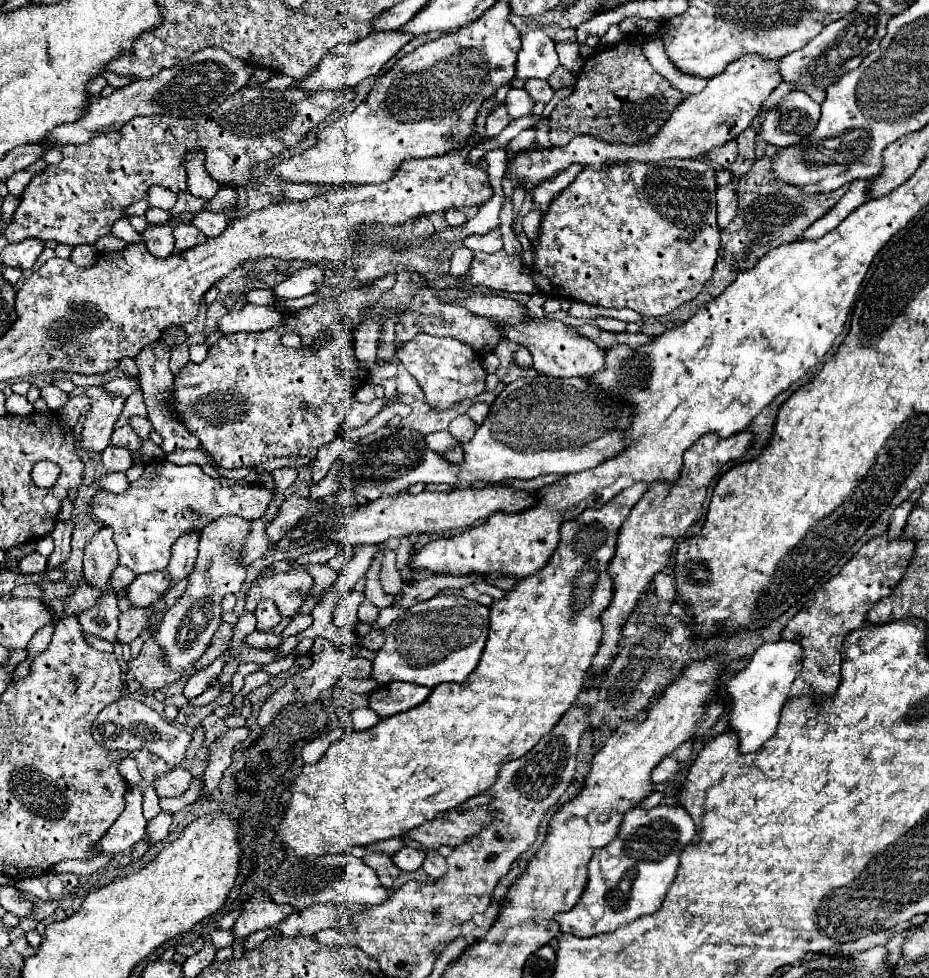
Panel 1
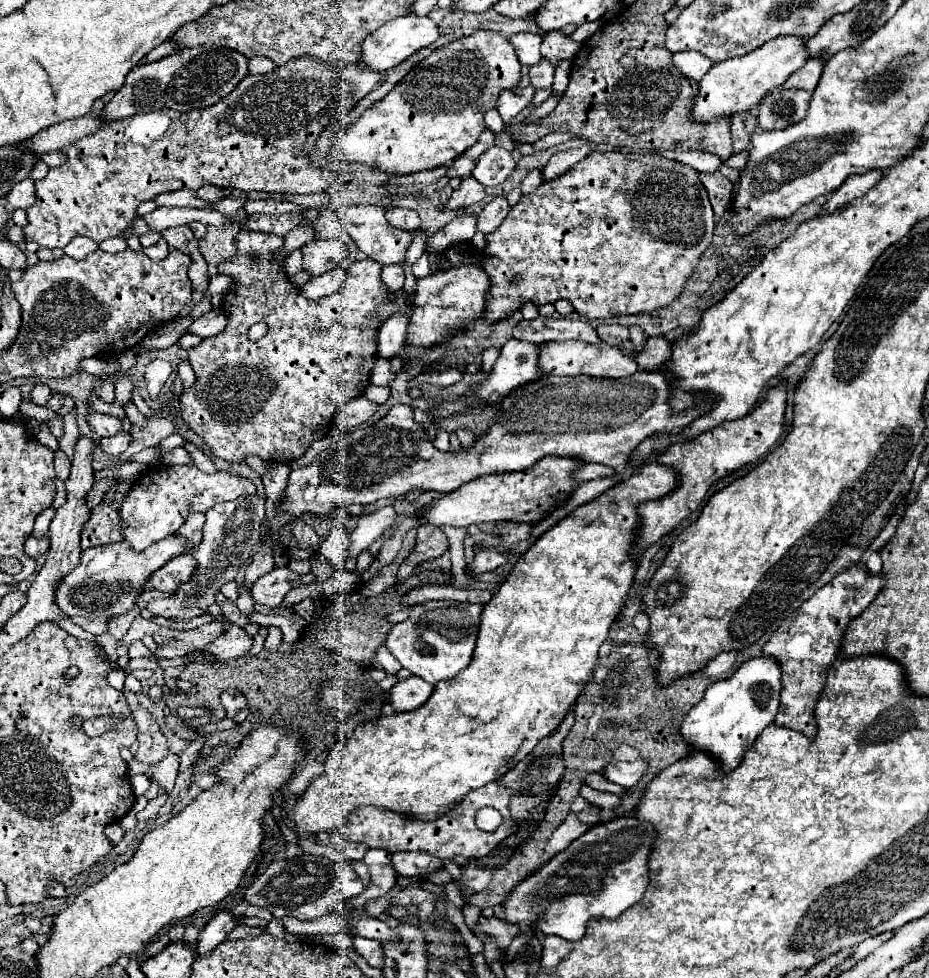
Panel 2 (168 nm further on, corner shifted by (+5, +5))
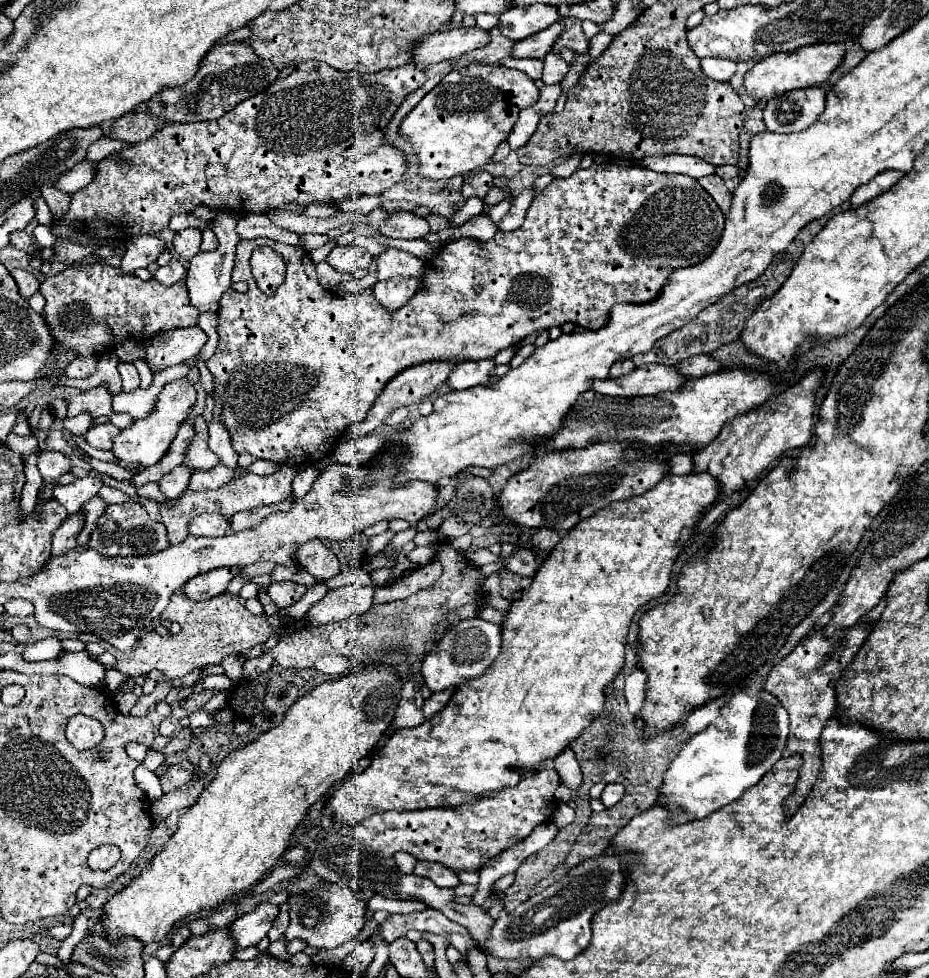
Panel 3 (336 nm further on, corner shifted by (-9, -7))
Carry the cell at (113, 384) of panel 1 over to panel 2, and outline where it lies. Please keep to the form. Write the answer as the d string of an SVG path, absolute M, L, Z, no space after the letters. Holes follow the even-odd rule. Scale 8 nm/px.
M57 451L55 453L55 475L61 477L61 479L65 479L69 475L69 469L71 469L71 461L67 459L65 453Z

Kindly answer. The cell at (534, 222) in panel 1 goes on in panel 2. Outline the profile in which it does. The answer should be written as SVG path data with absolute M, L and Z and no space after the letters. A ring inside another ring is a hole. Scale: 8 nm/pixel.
M537 167L537 169L531 169L531 171L527 173L527 177L521 181L521 189L523 189L523 193L527 195L527 193L535 191L541 183L543 183L543 173L541 173L541 167Z

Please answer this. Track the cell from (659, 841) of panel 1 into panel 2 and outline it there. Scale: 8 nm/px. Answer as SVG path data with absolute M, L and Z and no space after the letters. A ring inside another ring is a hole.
M635 817L595 825L567 849L549 859L537 873L529 875L509 891L503 905L503 919L509 925L533 925L543 935L557 935L579 941L589 919L615 919L635 905L647 889L647 855L653 845L653 827Z

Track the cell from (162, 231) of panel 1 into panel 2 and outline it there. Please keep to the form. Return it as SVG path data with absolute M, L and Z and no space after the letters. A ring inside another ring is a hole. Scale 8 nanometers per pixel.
M161 239L157 245L143 249L143 253L145 253L149 259L153 259L153 261L161 261L161 259L165 259L165 257L167 257L169 247L167 247L167 245L165 245L165 241Z

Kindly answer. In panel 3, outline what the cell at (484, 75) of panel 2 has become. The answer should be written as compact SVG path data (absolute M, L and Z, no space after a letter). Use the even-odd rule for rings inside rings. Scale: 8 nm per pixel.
M471 63L465 69L451 71L443 77L443 81L433 87L415 107L413 111L403 119L399 127L399 135L405 137L419 159L419 175L425 179L451 179L455 175L467 175L475 171L477 167L491 161L497 145L507 139L511 133L519 111L523 107L535 105L539 99L539 91L525 73L519 73L517 69L509 69L503 65L485 65L485 63Z

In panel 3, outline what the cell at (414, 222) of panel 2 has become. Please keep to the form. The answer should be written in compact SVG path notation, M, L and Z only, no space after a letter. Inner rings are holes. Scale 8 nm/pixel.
M395 211L395 215L381 225L381 233L395 239L425 239L429 235L429 223L411 211Z

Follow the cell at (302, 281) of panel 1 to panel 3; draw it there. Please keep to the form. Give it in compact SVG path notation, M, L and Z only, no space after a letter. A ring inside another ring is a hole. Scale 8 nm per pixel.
M357 245L335 247L327 255L327 263L341 273L353 273L355 269L367 269L371 265L371 261L373 261L373 257Z

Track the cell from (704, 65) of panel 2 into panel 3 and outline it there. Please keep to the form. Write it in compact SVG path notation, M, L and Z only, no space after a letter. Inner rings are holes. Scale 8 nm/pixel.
M705 57L705 59L701 59L701 69L713 81L729 81L733 77L737 65L733 61L719 59L719 57Z

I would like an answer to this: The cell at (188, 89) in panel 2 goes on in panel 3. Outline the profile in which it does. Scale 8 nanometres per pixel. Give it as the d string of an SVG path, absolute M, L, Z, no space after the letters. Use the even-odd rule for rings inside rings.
M241 41L229 45L215 45L207 57L203 57L203 65L199 65L199 73L187 85L179 85L179 89L163 89L163 93L151 97L147 101L147 109L157 117L167 117L167 121L177 123L193 123L193 121L215 121L223 117L223 113L231 111L241 101L261 93L267 89L279 71L271 61L255 57L253 49Z

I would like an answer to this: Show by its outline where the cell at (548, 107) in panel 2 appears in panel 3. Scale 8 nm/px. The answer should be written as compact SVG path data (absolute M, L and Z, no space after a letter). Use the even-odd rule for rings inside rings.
M598 33L590 40L589 63L592 63L593 61L595 61L595 59L597 59L601 55L601 53L608 47L612 39L613 36L607 33Z

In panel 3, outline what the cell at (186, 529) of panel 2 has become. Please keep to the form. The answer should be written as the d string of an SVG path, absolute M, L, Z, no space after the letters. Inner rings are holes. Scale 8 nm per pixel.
M203 513L191 521L189 533L195 537L221 537L229 533L229 523L225 517Z

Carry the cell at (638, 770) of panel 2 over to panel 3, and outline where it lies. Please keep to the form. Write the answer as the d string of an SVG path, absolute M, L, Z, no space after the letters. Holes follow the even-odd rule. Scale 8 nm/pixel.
M605 785L605 791L601 795L601 801L605 807L613 807L615 803L621 801L621 797L625 795L625 787L623 785Z

